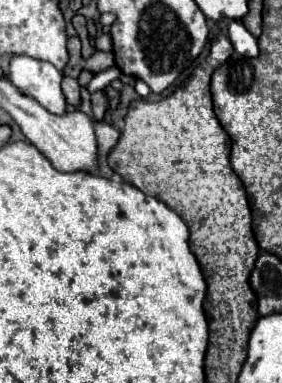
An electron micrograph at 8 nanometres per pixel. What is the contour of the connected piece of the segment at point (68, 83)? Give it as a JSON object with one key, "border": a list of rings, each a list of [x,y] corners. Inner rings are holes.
{"border":[[[65,78],[63,80],[63,94],[65,94],[65,98],[67,98],[67,102],[71,104],[71,106],[79,106],[79,102],[81,102],[81,96],[79,96],[79,82],[75,82],[73,78]]]}

